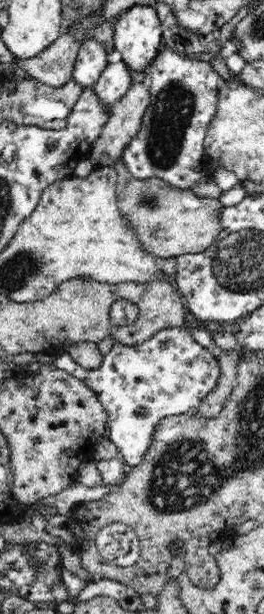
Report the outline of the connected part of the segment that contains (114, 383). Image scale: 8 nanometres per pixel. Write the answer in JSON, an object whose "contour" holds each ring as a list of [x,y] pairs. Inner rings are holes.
{"contour":[[[184,326],[158,330],[142,344],[126,346],[114,342],[110,352],[103,356],[102,364],[95,369],[82,368],[67,351],[56,354],[52,363],[56,368],[81,380],[98,397],[108,415],[106,435],[118,447],[117,450],[122,454],[123,462],[128,468],[142,462],[160,420],[170,415],[199,415],[202,399],[215,389],[221,373],[219,362],[210,360],[208,349],[196,343]]]}

